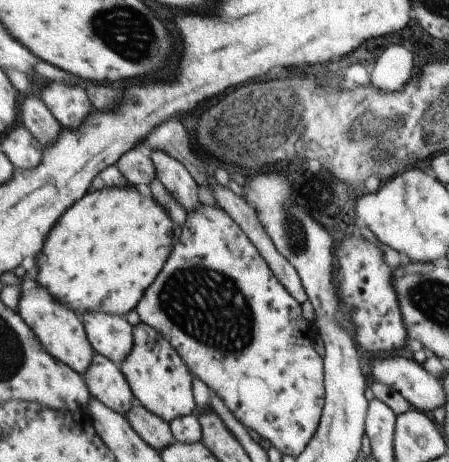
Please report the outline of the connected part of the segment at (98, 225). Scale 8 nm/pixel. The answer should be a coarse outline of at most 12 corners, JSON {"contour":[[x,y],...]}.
{"contour":[[135,184],[65,212],[35,282],[80,316],[136,310],[177,226]]}

